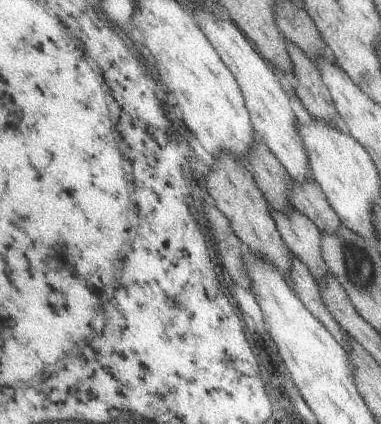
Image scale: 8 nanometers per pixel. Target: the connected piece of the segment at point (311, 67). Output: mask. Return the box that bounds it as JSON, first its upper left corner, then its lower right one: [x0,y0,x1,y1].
[286,40,339,126]

